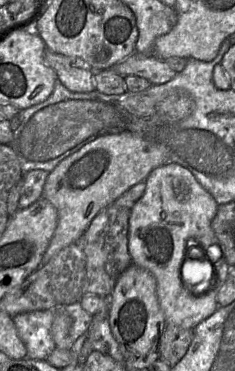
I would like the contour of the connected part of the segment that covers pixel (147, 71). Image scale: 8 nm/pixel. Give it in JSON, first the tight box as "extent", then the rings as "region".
{"extent":[110,51,176,85],"region":[[[136,51],[110,69],[123,77],[128,75],[143,77],[153,85],[167,83],[176,75],[176,72],[171,69],[165,60],[152,53]]]}

